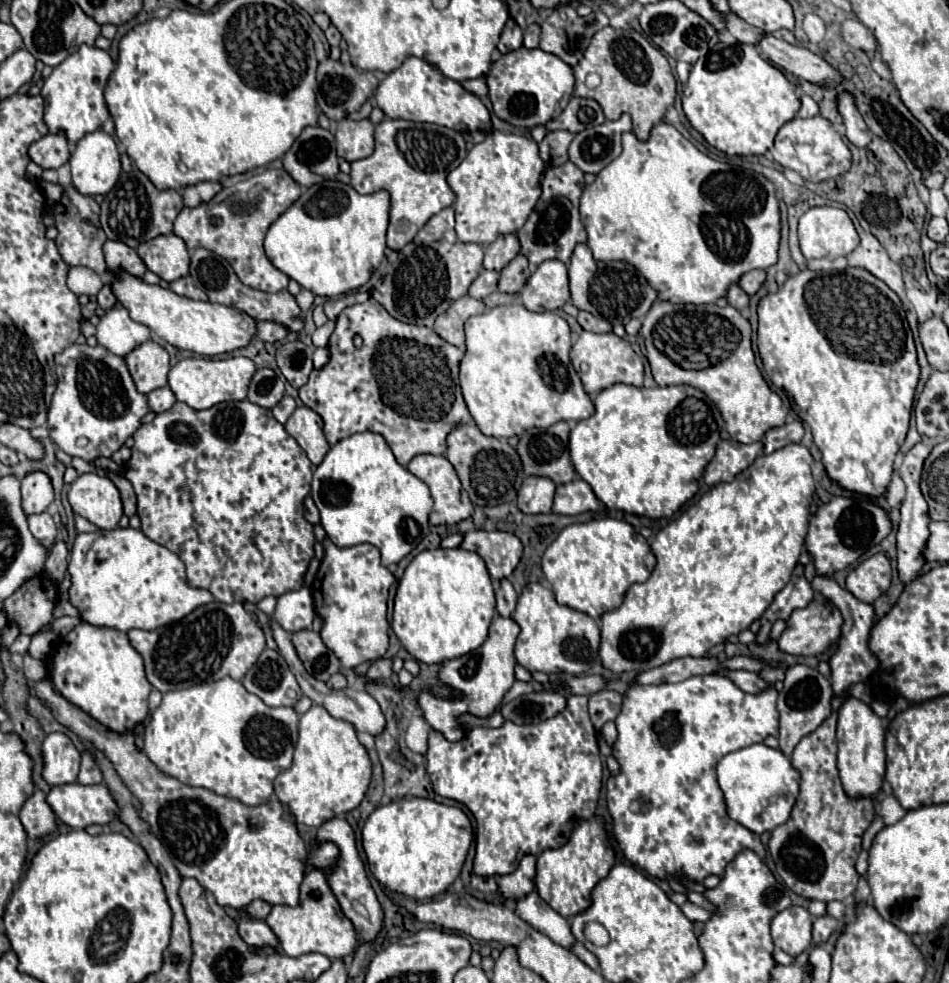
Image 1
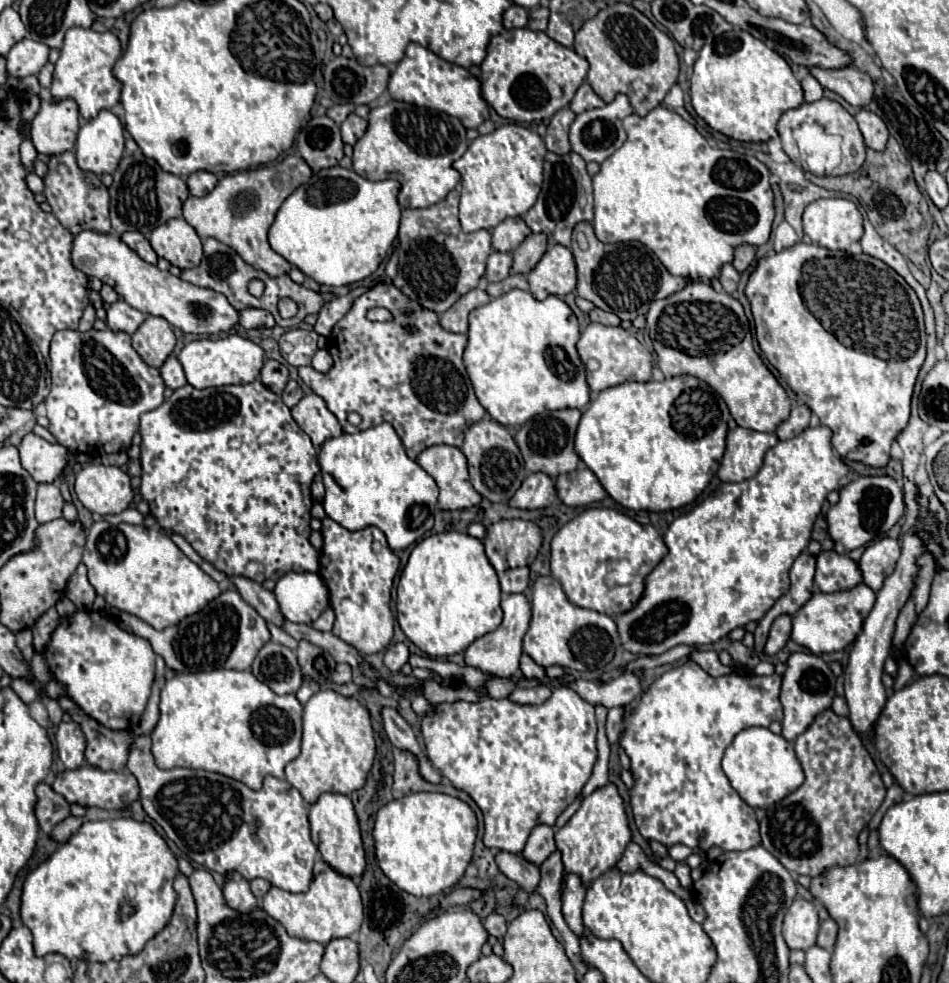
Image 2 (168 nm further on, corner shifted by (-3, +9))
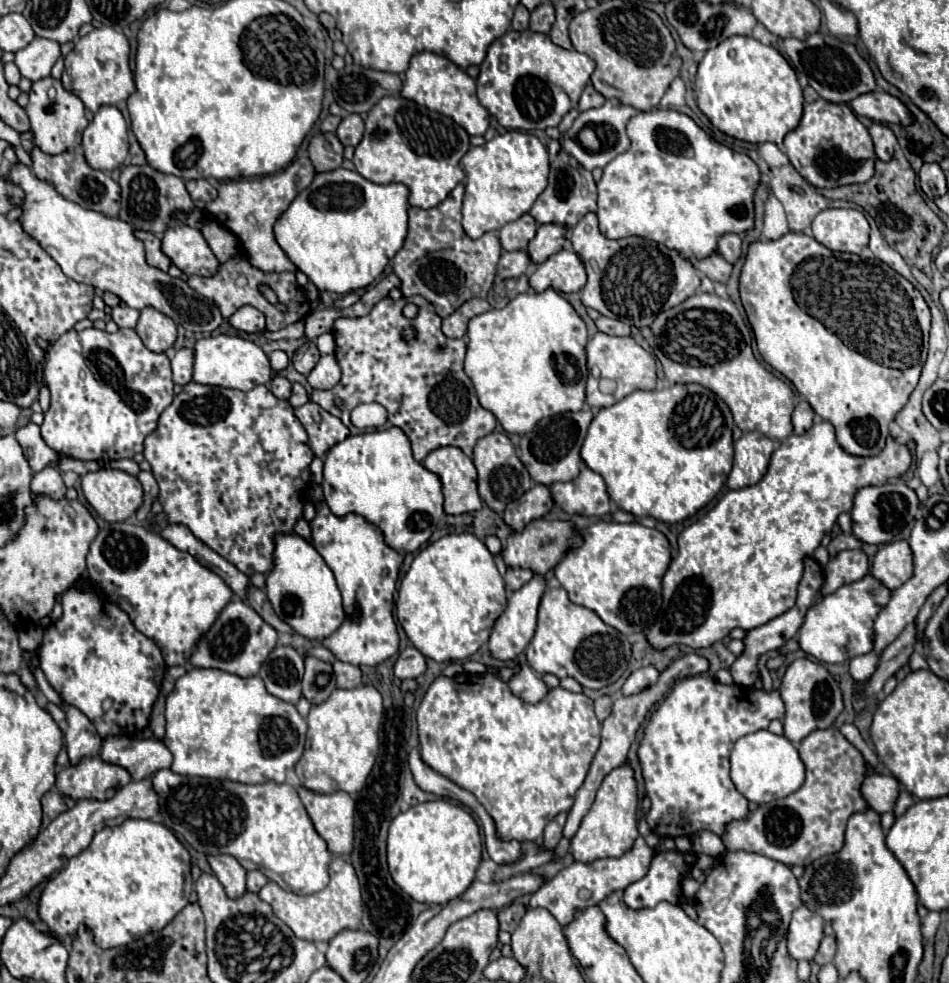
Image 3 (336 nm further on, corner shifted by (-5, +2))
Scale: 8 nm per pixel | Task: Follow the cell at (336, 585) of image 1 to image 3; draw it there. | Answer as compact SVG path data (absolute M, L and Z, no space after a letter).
M326 503L316 505L316 517L310 523L310 529L312 529L312 539L314 539L316 551L322 555L322 559L326 561L326 565L332 569L332 573L336 577L338 589L342 593L344 611L348 615L358 611L356 619L346 619L332 635L322 639L322 645L326 649L330 649L336 659L346 661L350 665L378 665L378 663L382 663L384 659L398 653L400 639L398 639L394 617L392 617L392 601L394 601L392 597L394 597L394 591L396 591L396 579L398 579L398 571L400 571L404 555L390 549L384 543L382 531L376 525L372 525L370 521L366 521L360 515L346 515L344 519L340 519L340 517L336 517L328 511Z

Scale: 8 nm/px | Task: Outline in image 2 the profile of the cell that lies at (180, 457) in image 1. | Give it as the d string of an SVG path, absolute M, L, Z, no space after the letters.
M254 380L250 384L218 386L218 388L204 388L204 390L196 390L194 386L186 384L178 390L174 390L174 394L162 406L142 414L140 434L142 434L142 444L140 444L142 484L140 484L140 492L142 492L144 500L148 500L152 516L158 520L158 524L166 532L174 532L174 534L184 536L202 558L212 560L218 566L218 570L222 570L224 574L228 574L228 576L242 574L246 578L258 578L258 584L262 584L268 578L278 580L286 572L292 572L292 570L294 572L316 572L318 570L318 566L316 566L318 552L314 550L314 546L308 540L308 536L312 532L310 530L310 508L312 508L310 484L312 484L312 478L320 472L318 456L316 456L316 450L310 442L310 436L304 430L300 430L300 426L294 422L290 408L282 402L280 396L270 392L260 380Z

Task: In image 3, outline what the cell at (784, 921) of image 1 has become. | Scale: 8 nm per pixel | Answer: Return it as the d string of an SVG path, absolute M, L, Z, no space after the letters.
M806 905L798 907L792 913L792 921L790 921L790 929L788 929L788 953L794 959L806 959L812 961L820 941L824 937L824 919L810 911Z

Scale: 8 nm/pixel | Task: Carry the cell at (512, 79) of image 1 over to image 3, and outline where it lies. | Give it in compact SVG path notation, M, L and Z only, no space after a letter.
M508 31L500 39L496 39L486 53L484 63L480 65L480 75L476 79L478 83L478 99L480 105L490 111L498 119L502 127L508 129L522 129L522 131L534 131L534 129L546 129L546 127L558 127L562 117L578 105L580 93L590 81L590 75L594 71L594 61L578 51L568 51L550 41L544 33L534 31Z

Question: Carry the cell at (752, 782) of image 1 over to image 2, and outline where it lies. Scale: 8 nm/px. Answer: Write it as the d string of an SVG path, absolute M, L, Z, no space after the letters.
M760 726L744 728L736 734L732 744L724 752L722 770L728 776L732 788L752 808L766 808L780 802L784 796L794 792L804 780L802 766L794 754L794 746L780 734L774 734L768 728Z

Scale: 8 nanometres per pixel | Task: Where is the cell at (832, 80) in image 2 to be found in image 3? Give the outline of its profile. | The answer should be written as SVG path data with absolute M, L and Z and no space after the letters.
M880 89L862 93L862 95L854 97L848 105L852 107L852 111L856 115L868 117L878 123L908 123L908 119L910 119L908 109L896 97L892 97Z

